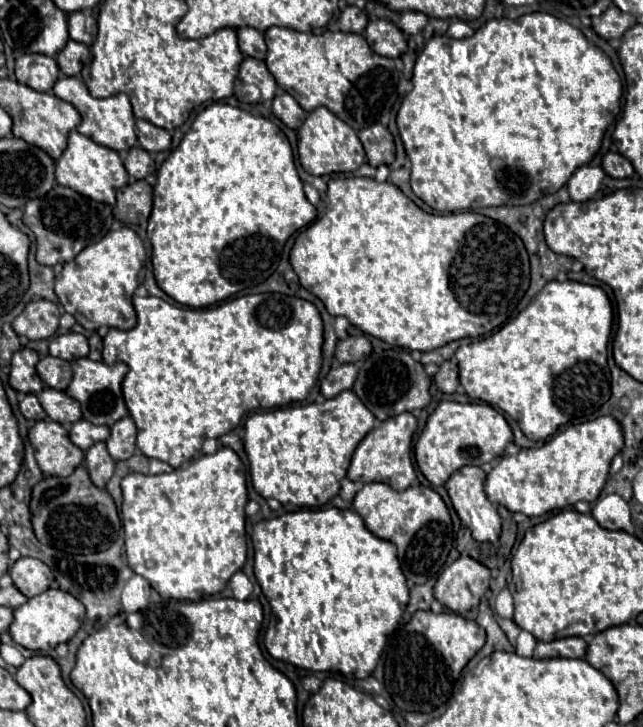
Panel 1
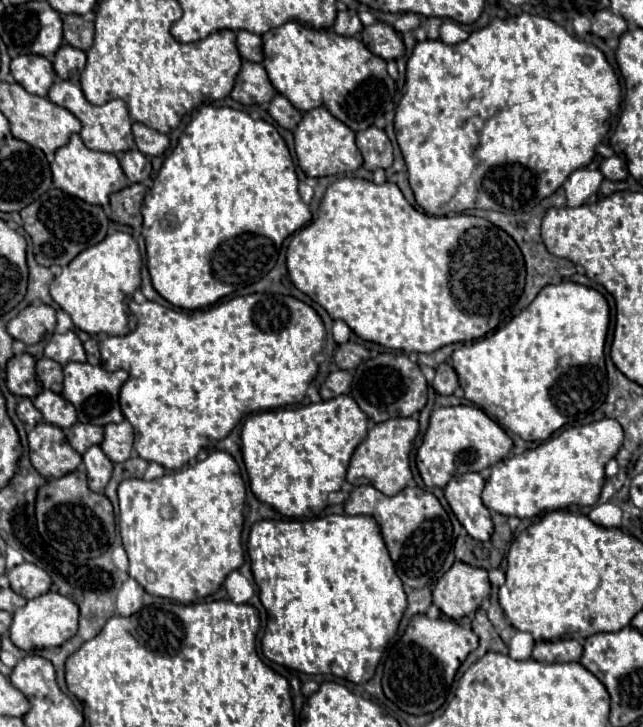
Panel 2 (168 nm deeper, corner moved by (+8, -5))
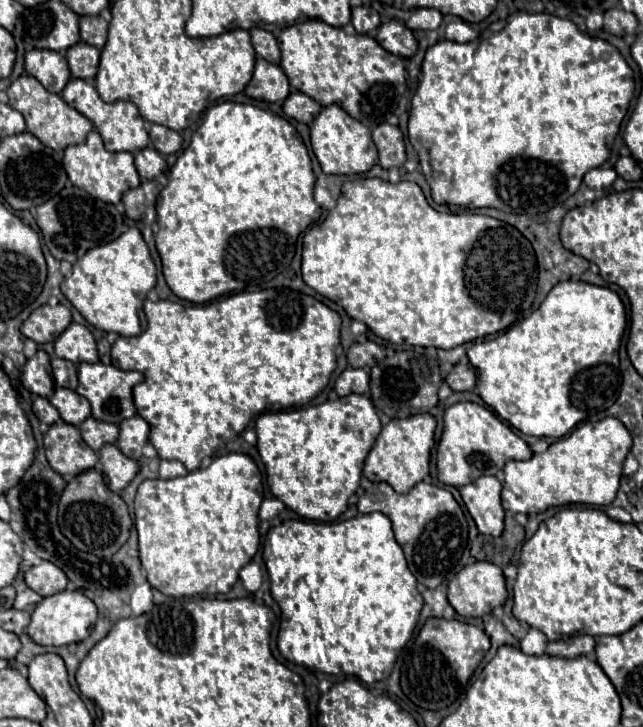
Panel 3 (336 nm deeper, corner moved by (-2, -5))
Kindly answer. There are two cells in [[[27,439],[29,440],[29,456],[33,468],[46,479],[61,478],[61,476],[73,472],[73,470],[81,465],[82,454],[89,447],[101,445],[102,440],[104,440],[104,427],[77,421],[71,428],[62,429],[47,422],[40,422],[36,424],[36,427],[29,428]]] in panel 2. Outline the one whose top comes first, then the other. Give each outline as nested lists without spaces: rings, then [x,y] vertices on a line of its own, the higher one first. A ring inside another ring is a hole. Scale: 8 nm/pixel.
[[[77,421],[71,428],[64,429],[71,447],[83,454],[89,447],[101,445],[104,440],[104,427]]]
[[[40,422],[29,428],[27,439],[31,465],[46,479],[61,478],[82,463],[82,454],[71,447],[59,426]]]

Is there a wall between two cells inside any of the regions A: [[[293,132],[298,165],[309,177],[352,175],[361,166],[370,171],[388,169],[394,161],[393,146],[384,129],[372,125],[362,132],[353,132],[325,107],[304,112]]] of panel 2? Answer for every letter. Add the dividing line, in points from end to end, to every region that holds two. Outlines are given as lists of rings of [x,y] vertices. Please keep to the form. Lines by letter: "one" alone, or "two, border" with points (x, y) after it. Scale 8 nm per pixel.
A: two, border (356, 132), (355, 143), (363, 159), (362, 165)

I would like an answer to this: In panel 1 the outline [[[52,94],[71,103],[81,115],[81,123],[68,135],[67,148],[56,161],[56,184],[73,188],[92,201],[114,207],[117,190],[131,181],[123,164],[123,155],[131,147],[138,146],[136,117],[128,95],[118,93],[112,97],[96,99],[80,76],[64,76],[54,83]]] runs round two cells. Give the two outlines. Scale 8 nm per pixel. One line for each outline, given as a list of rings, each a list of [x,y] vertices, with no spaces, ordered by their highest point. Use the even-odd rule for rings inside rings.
[[[61,75],[54,83],[52,94],[56,95],[58,99],[71,103],[77,109],[82,121],[76,130],[95,141],[98,145],[104,145],[122,154],[129,151],[131,147],[138,146],[136,117],[133,114],[130,99],[125,93],[118,93],[104,99],[96,99],[89,93],[80,76]]]
[[[77,130],[69,133],[67,148],[56,161],[54,175],[56,184],[73,188],[73,191],[77,191],[80,195],[110,207],[115,205],[117,190],[131,181],[123,164],[122,153],[98,145]]]

